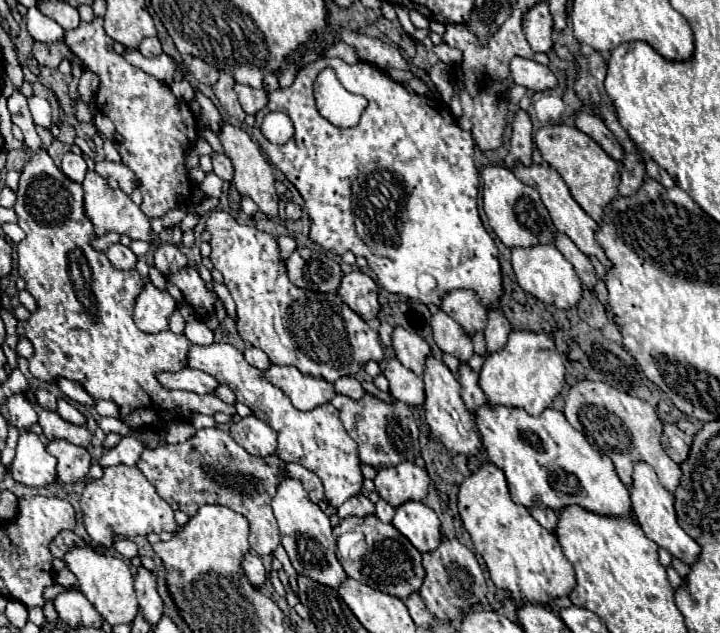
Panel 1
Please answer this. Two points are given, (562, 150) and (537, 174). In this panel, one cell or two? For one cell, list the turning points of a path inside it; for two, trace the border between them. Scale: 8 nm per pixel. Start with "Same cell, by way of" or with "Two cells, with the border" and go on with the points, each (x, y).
Two cells, with the border (542, 162), (547, 163), (552, 169), (558, 171), (560, 177), (564, 179), (564, 183), (568, 185), (572, 197), (582, 208)

